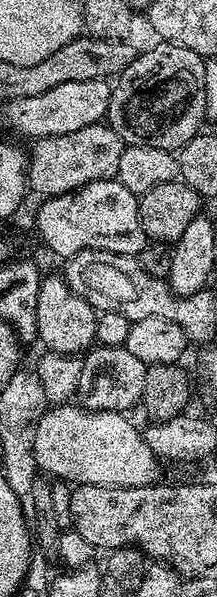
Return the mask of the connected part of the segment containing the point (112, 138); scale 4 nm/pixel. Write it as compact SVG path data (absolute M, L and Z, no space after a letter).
M106 123L81 127L79 131L73 131L72 134L65 134L63 137L41 138L32 145L27 162L27 184L32 190L36 189L37 192L43 193L44 198L60 197L66 193L72 193L75 189L85 187L89 183L118 178L121 151L125 148L117 131L113 131Z

